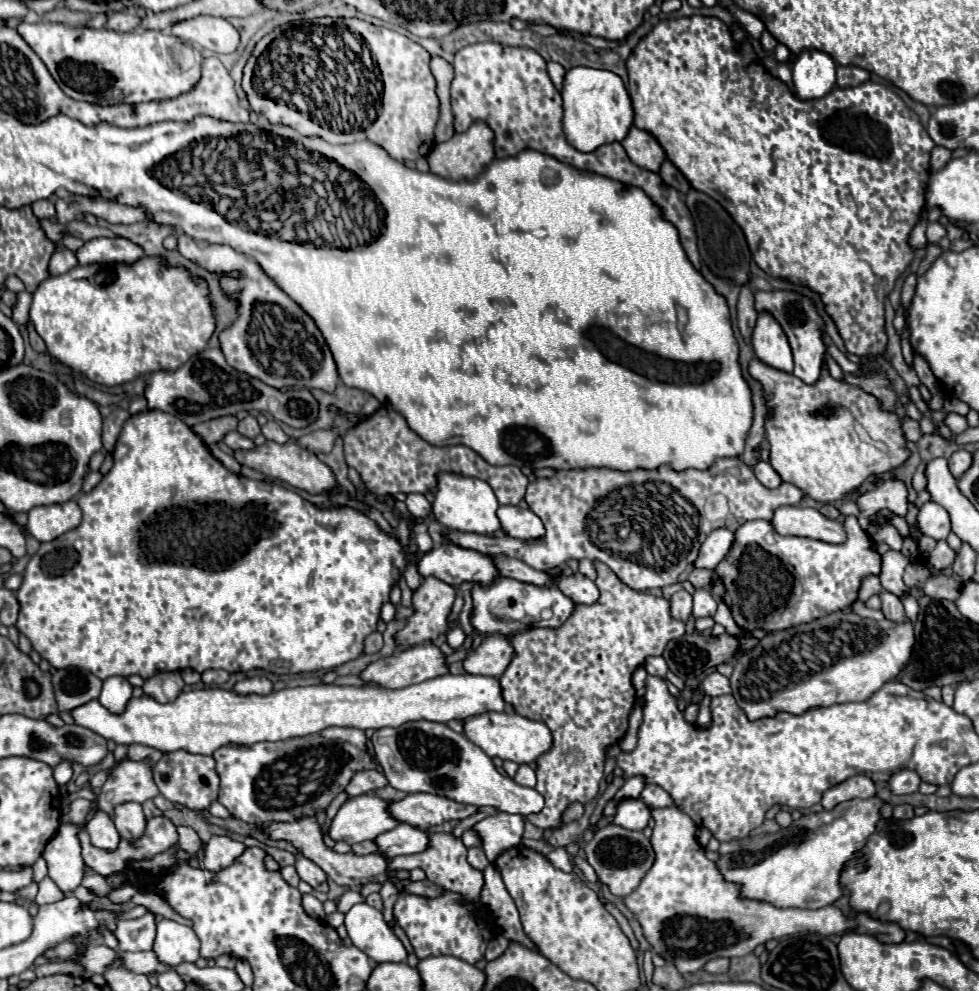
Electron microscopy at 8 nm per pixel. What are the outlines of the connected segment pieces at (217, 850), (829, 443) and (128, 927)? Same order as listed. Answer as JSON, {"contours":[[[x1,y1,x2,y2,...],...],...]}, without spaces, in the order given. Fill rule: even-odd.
{"contours":[[[212,836,210,842,206,844,206,852,204,858,200,860,200,868,216,874,226,866,230,866,234,858,244,852,244,848,246,846,242,842,234,842,228,836]],[[752,358,748,364,748,374,762,384,762,392,766,396,764,432,766,442,770,444,770,466,778,472,782,482,794,484,806,496,820,502,842,500,872,474,882,476,900,466,910,456,910,452,904,448,904,432,896,414,880,410,874,396,864,394,856,386,834,380,828,370,824,370,824,378,820,378,816,386,808,386,794,374,776,370,758,358]],[[146,912,142,918,136,920,120,920,120,926,114,934,120,942,118,950,128,952,142,952,152,950,152,942,156,936,156,914]]]}

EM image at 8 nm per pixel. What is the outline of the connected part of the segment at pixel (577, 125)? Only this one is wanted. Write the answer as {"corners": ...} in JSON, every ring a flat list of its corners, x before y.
{"corners":[[572,68,564,76,562,88,564,100,564,134,572,146,580,152,594,152,604,144,620,142,632,128,632,102,620,76,608,70]]}

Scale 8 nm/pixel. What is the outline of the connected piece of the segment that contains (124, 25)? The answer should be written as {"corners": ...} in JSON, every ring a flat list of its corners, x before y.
{"corners":[[116,12,108,16,106,28,114,30,114,32,132,32,140,26,140,18,132,12]]}

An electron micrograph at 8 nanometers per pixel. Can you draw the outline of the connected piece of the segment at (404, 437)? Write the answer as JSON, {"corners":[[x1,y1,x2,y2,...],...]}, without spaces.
{"corners":[[384,404,376,414,358,422,344,434,344,456,346,464,360,474,364,486,374,496,394,496,398,492,436,492,438,474,442,472,472,476,488,482,500,504,516,506,520,500,524,500,528,486,528,478,518,466,492,466,466,446,430,446,408,428,406,420,396,410,392,410,390,404]]}

